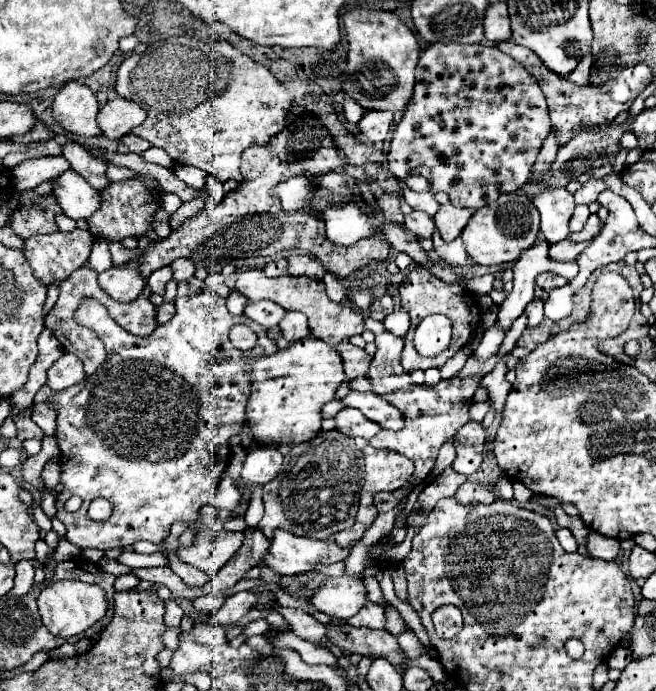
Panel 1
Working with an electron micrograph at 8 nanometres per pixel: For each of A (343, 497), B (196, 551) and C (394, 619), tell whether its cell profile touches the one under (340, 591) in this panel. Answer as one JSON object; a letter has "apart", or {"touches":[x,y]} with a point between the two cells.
{"A":"apart","B":"apart","C":"apart"}

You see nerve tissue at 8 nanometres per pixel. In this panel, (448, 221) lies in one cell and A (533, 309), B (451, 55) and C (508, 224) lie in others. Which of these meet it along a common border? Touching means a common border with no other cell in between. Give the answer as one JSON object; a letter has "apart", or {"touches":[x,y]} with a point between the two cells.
{"A":"apart","B":{"touches":[451,201]},"C":{"touches":[466,223]}}

